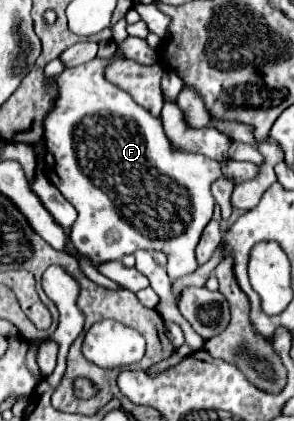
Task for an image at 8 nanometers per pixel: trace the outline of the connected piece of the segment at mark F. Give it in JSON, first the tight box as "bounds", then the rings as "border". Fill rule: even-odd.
{"bounds":[43,57,221,279],"border":[[[95,57],[57,77],[59,99],[47,117],[47,157],[43,171],[77,211],[69,237],[85,259],[93,265],[101,265],[139,249],[155,249],[167,255],[169,277],[179,279],[197,269],[195,247],[203,227],[213,217],[215,199],[211,195],[211,183],[221,177],[221,163],[203,155],[173,151],[163,135],[161,119],[153,117],[147,109],[139,107],[129,93],[107,81],[103,75],[103,61],[105,59]]]}

